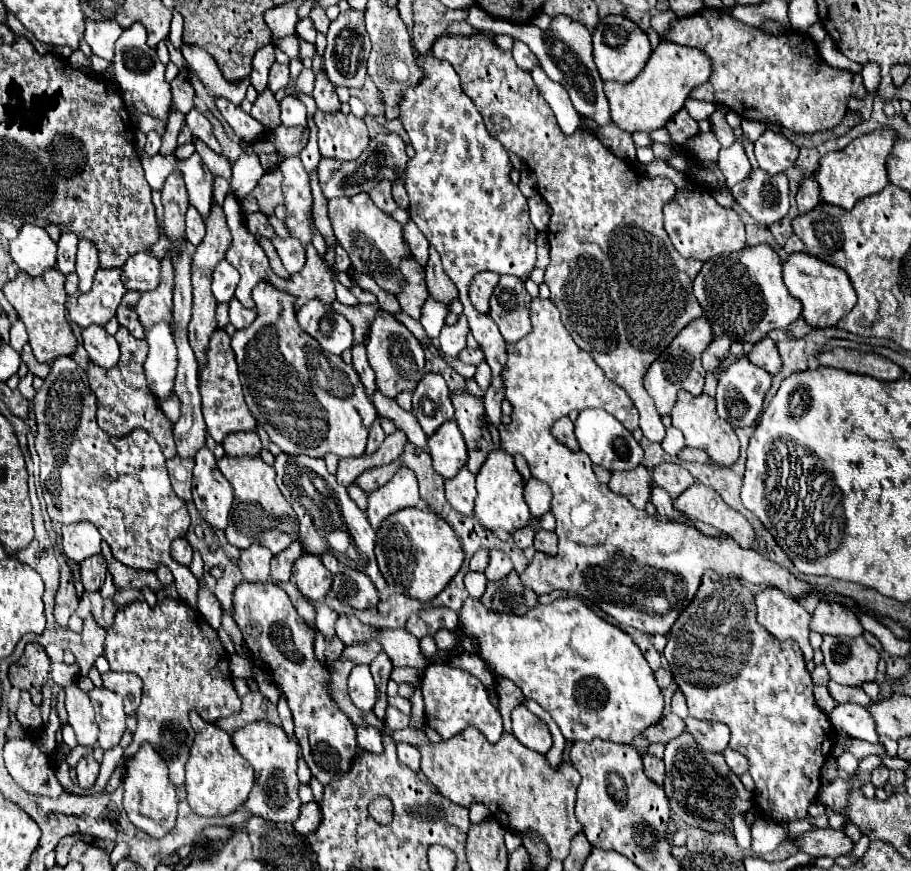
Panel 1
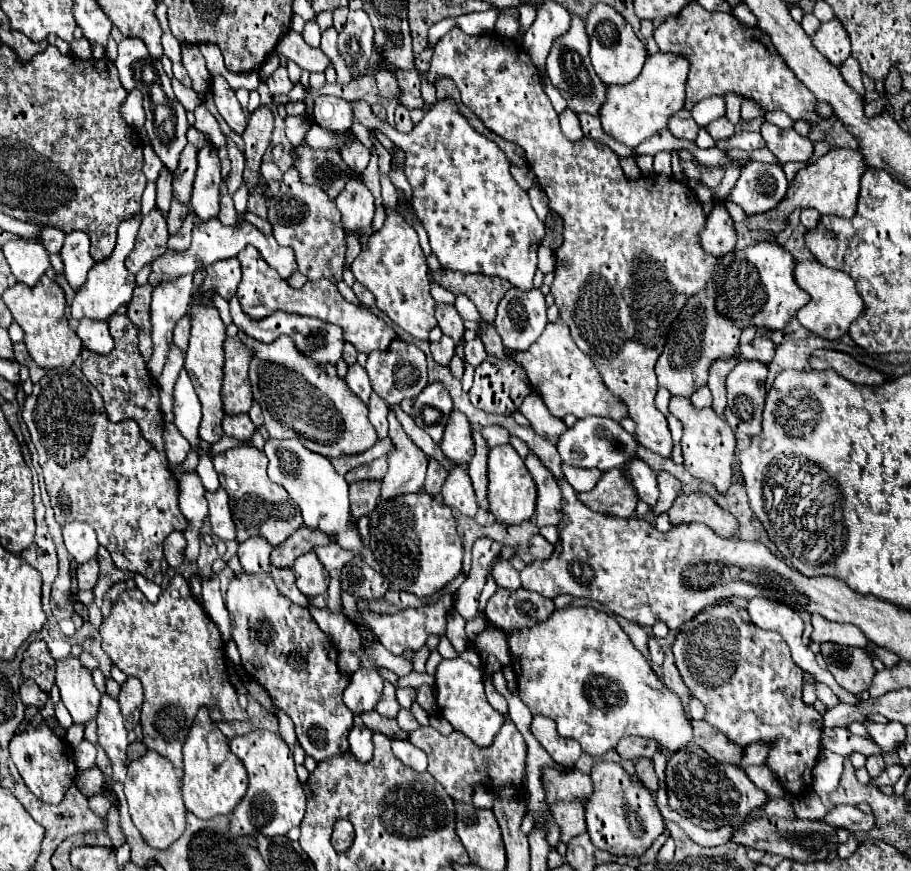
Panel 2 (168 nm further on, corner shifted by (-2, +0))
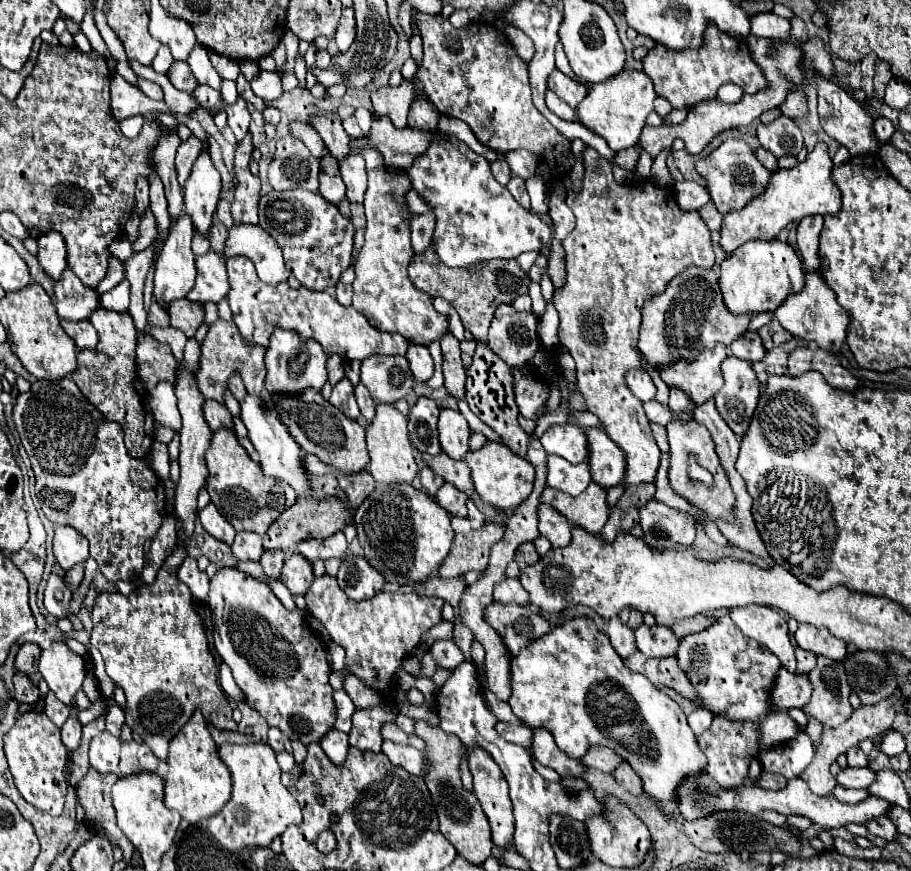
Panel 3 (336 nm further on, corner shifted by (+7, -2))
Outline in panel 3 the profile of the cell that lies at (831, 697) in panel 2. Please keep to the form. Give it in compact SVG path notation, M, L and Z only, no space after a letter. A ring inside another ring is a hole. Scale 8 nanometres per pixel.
M781 667L777 673L777 681L773 681L773 693L769 693L769 705L773 705L773 711L787 711L793 707L801 709L811 697L809 685L811 683L807 675L799 677Z

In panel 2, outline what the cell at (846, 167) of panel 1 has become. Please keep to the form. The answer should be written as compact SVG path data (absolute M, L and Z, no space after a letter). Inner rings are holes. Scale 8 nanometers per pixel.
M830 149L824 157L820 157L816 163L810 163L808 167L800 169L796 173L796 181L790 185L788 195L782 199L782 203L764 215L750 215L750 221L746 223L750 229L766 231L766 233L778 233L786 227L788 215L800 207L814 207L822 215L836 215L836 217L852 217L856 213L856 201L860 195L860 179L868 171L868 165L864 161L862 151L858 149Z

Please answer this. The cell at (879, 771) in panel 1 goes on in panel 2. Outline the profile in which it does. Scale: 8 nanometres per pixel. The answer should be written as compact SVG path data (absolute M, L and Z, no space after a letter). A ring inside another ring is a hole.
M872 755L866 759L866 769L870 773L870 777L878 777L884 769L886 769L886 763L882 759L882 755Z

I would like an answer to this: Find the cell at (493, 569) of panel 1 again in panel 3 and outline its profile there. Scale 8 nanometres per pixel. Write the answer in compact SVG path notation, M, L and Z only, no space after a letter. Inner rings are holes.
M503 579L493 589L493 601L529 605L529 593L521 587L521 583L517 579Z

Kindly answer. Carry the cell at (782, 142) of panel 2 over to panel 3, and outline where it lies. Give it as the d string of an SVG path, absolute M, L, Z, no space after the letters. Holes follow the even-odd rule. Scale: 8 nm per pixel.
M785 115L773 119L767 125L759 125L757 137L761 141L761 147L771 151L775 157L797 155L803 147L803 137L801 137L799 125Z

